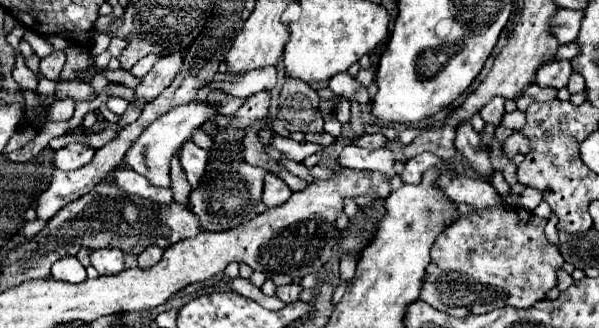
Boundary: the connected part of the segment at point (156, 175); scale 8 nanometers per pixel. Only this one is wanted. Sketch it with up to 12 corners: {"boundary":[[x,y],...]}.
{"boundary":[[181,104],[145,128],[123,162],[169,188],[169,160],[217,106]]}

